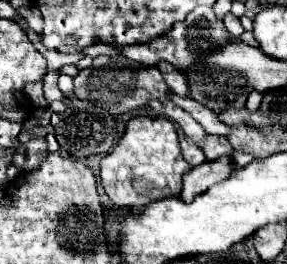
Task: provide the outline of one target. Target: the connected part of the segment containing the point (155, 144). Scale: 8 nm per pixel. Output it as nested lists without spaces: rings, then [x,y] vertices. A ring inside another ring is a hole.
[[[134,117],[126,125],[126,133],[120,139],[120,143],[114,147],[112,153],[108,153],[100,163],[100,181],[110,197],[112,203],[118,207],[142,207],[148,201],[172,197],[182,191],[182,175],[190,171],[190,165],[184,161],[178,145],[178,133],[174,129],[174,123],[158,117]],[[134,181],[144,181],[154,185],[154,193],[140,195],[134,189]]]

